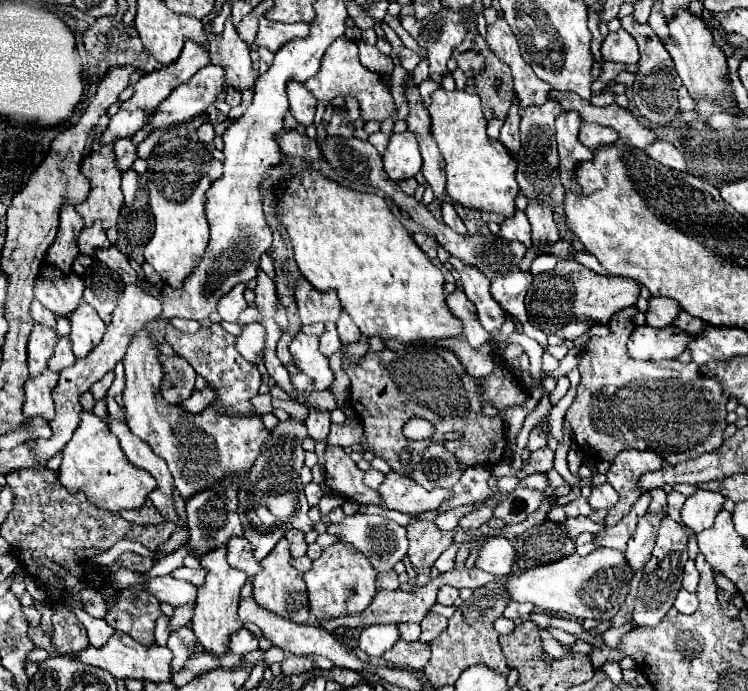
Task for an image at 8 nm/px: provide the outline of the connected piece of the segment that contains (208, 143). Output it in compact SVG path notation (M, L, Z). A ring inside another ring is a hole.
M204 123L200 129L198 129L198 141L204 145L204 147L208 147L208 149L212 149L212 141L215 138L215 131L212 125L208 125L208 123Z

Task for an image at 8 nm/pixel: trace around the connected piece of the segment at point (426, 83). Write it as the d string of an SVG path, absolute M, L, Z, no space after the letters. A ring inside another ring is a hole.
M427 78L419 85L420 95L424 99L424 105L428 107L428 101L430 101L430 93L434 93L437 89L440 89L441 85Z

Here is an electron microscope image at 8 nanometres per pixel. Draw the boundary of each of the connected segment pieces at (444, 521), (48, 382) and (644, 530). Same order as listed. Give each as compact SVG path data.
M468 504L454 508L442 515L439 515L436 518L435 523L440 530L451 531L458 526L459 518L471 512L474 506L475 504Z
M46 369L42 375L34 375L28 377L28 381L24 383L24 391L26 391L26 401L24 401L24 415L26 417L44 417L48 421L52 421L52 389L56 387L60 377L60 371L52 371Z
M664 507L660 513L646 513L640 521L638 527L634 531L634 535L628 541L626 547L626 557L628 563L634 569L640 569L648 563L648 559L652 557L652 549L656 545L656 537L658 537L658 529L660 529L660 521L668 517L668 507Z

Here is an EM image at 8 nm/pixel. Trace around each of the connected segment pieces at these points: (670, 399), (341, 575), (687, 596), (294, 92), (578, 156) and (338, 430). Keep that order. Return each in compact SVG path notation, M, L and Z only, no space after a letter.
M636 307L622 309L608 323L610 333L606 337L592 337L582 349L578 365L582 381L574 403L566 411L576 445L584 455L604 461L612 461L614 455L624 449L650 449L660 453L670 465L718 449L728 425L728 395L722 395L718 387L710 389L694 361L682 363L678 359L666 359L650 363L632 359L626 343L636 313Z
M334 543L322 551L322 555L314 561L312 569L302 575L308 587L310 613L316 619L324 617L342 617L364 611L376 595L376 571L370 559L354 549L348 543Z
M680 589L674 607L676 607L678 611L682 611L682 613L694 613L694 611L698 609L698 599L696 599L694 593L690 593L690 591L686 591L686 589Z
M288 81L288 101L290 101L290 111L296 117L296 121L308 127L314 121L316 97L306 89L304 83Z
M562 111L556 117L556 141L558 141L558 159L560 159L560 177L564 189L576 189L572 181L572 169L580 161L590 161L592 151L580 145L578 129L582 125L582 117L576 111Z
M346 417L342 425L332 425L328 433L328 445L340 445L340 447L352 447L356 443L364 441L363 427L354 417Z

